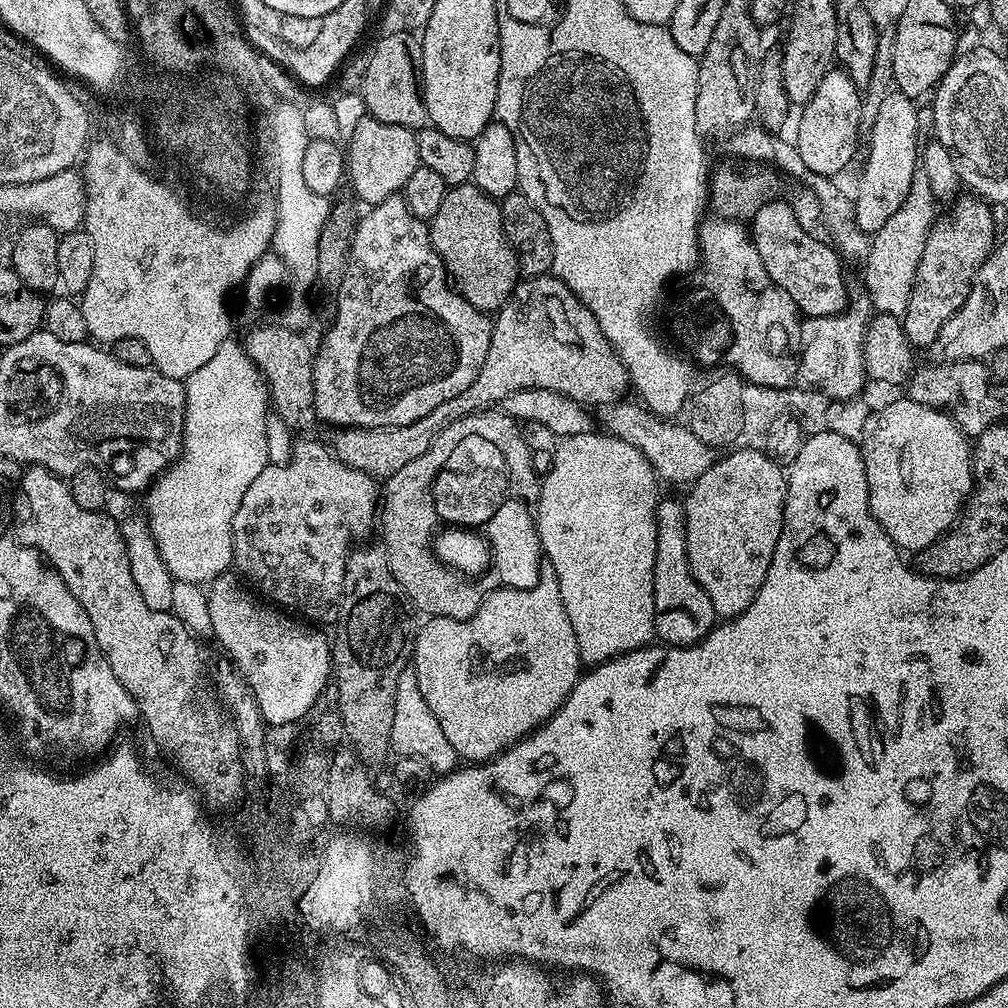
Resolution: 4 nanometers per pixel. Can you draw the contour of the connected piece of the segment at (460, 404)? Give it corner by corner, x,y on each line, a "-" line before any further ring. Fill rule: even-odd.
551,274
529,276
517,283
508,301
495,313
492,320
492,337
490,350
486,350
486,362
482,362
482,370
478,370
478,378
462,390
462,394
454,394
454,398
446,398
439,406
434,406
430,414
418,418
418,422
410,422
406,426
390,426
389,428
341,428
337,427
332,436
330,451
337,460
346,466
357,468
373,478
387,478
398,474
402,466
414,462
458,418
466,418
471,412
482,412
499,405
510,394
527,388
554,390
571,400
577,400
585,406
609,404
615,400
623,400
629,395
630,381
628,367
620,361
620,356
612,347
612,343
602,334
594,314
571,290
557,277

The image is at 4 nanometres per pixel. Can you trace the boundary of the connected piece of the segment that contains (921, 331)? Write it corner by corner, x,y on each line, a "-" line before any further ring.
964,194
952,206
945,216
943,213
937,219
926,238
926,250
922,250
922,262
918,262
918,274
910,290
910,306
902,317
908,341
920,350
928,349
938,338
942,326
946,326
952,315
959,312
970,294
978,266
986,262
998,243
993,209
981,197

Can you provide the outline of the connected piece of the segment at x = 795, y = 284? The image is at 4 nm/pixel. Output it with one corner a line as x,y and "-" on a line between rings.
777,198
771,200
769,204
763,204
750,219
753,244
758,250
766,274
769,275
773,285
788,293
805,317
838,316
848,306
849,281
844,280
844,272
840,266
842,257
831,243
811,237
799,224
797,209
791,203
783,204
782,201
783,199

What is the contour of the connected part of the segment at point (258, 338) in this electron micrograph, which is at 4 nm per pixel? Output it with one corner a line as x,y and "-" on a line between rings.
291,327
284,328
256,328
248,337
242,340
244,350
248,357
257,366
262,366
264,383
268,386
271,407
292,428
304,428
313,423
312,411
312,361
313,349
308,349
306,341
300,337
299,331

